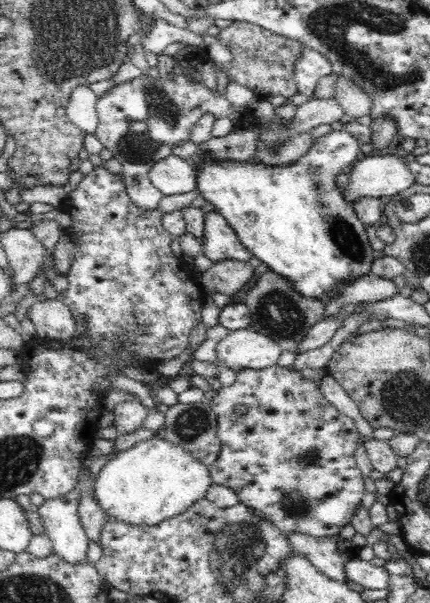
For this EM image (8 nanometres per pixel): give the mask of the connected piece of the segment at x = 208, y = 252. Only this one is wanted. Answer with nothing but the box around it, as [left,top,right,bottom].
[201,211,252,263]

